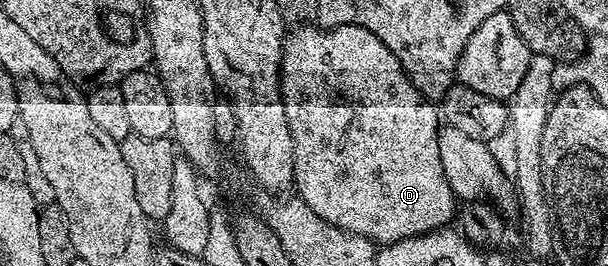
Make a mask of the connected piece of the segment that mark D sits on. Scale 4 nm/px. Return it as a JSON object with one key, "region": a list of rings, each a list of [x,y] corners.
{"region":[[[299,25],[296,31],[288,30],[286,32],[283,41],[283,60],[281,61],[281,73],[279,74],[279,88],[283,94],[283,104],[285,105],[285,117],[289,117],[289,133],[293,133],[293,169],[295,170],[295,185],[294,190],[297,192],[298,198],[305,201],[305,205],[309,205],[309,209],[313,209],[313,213],[317,213],[317,217],[321,217],[329,225],[334,227],[340,227],[343,231],[349,233],[357,233],[361,237],[370,239],[372,243],[376,245],[386,245],[389,243],[396,243],[402,239],[408,239],[409,237],[417,237],[418,235],[424,235],[430,231],[437,231],[448,226],[447,223],[456,218],[457,215],[457,196],[455,190],[449,185],[449,181],[445,177],[443,172],[443,166],[439,160],[439,132],[441,130],[441,111],[438,106],[430,99],[424,99],[416,87],[411,83],[411,78],[403,72],[403,66],[401,61],[397,61],[397,57],[392,53],[390,49],[385,45],[385,41],[381,41],[373,33],[369,33],[369,29],[365,29],[361,25],[341,25],[340,27],[328,27],[326,29],[312,25]]]}

